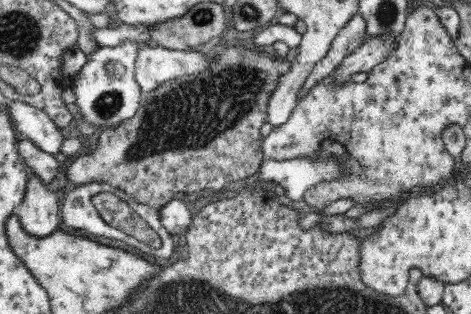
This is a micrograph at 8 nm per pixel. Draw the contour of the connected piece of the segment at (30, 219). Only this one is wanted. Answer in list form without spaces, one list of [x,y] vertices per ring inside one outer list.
[[[33,176],[29,180],[26,198],[14,215],[20,221],[22,229],[34,240],[46,240],[59,231],[58,203],[58,196]]]

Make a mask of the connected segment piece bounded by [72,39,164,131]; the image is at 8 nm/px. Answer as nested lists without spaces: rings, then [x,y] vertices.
[[[128,39],[114,47],[100,47],[87,54],[87,61],[76,74],[73,75],[72,92],[74,92],[74,104],[78,108],[78,116],[84,124],[114,130],[126,120],[130,120],[140,108],[140,87],[135,79],[135,64],[139,52],[144,48],[155,49],[164,46],[153,39],[150,41]]]

